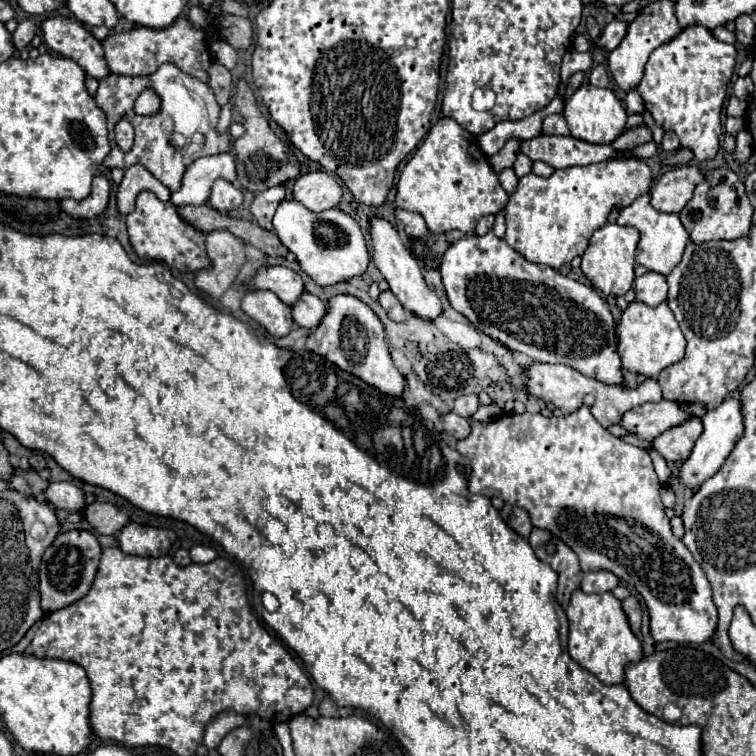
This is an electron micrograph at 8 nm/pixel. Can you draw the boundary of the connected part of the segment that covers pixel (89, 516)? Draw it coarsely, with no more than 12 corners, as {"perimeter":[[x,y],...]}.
{"perimeter":[[108,502],[86,506],[84,516],[98,534],[116,534],[128,516]]}

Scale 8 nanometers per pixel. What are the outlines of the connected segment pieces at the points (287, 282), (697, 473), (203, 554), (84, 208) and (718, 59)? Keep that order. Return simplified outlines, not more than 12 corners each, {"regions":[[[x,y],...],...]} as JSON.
{"regions":[[[286,266],[256,272],[258,290],[292,306],[304,294],[302,278]],[[740,400],[702,418],[704,432],[678,478],[700,486],[744,434]],[[194,546],[190,556],[198,564],[212,562],[216,550],[210,546]],[[96,176],[86,200],[62,200],[78,220],[100,216],[110,200],[110,182]],[[694,24],[652,52],[646,112],[714,160],[736,48]]]}

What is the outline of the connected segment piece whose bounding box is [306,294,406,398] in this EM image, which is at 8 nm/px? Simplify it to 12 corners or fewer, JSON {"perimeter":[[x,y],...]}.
{"perimeter":[[338,294],[306,348],[400,398],[380,318]]}

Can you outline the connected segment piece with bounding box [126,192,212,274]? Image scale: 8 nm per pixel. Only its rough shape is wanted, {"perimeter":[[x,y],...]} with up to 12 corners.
{"perimeter":[[142,192],[126,216],[134,252],[180,272],[210,268],[204,232]]}

